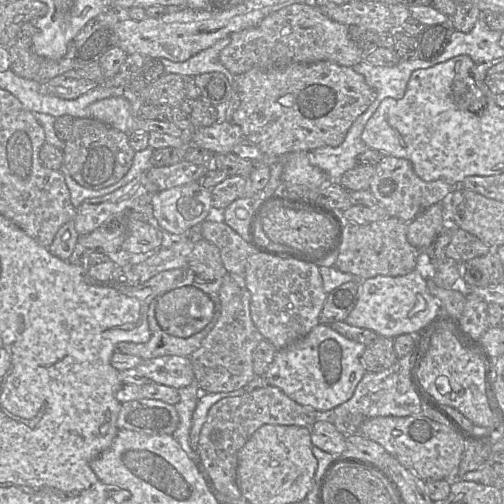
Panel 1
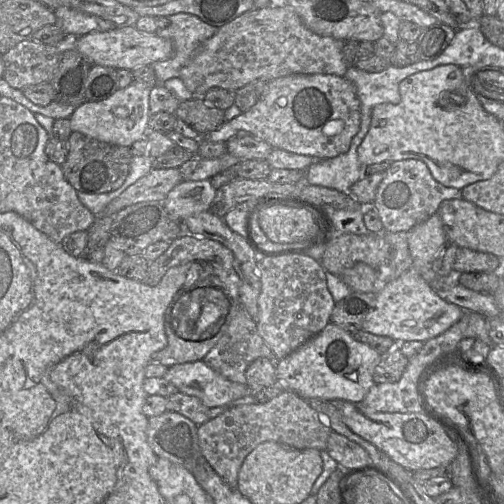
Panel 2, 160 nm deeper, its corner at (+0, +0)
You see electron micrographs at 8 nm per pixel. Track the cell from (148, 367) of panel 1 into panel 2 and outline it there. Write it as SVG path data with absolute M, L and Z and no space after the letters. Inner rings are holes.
M203 360L169 366L165 376L162 378L171 382L179 392L198 398L209 408L232 406L234 401L253 392L247 384L240 384L226 379L205 364Z

